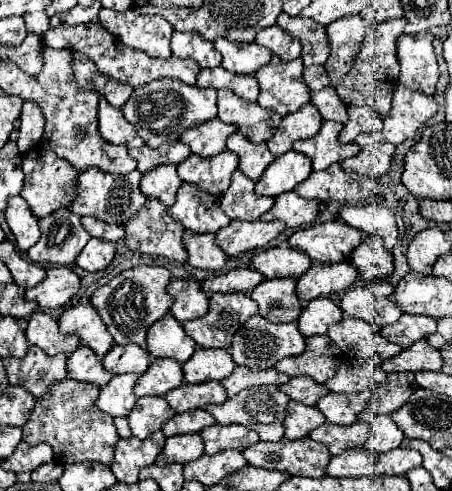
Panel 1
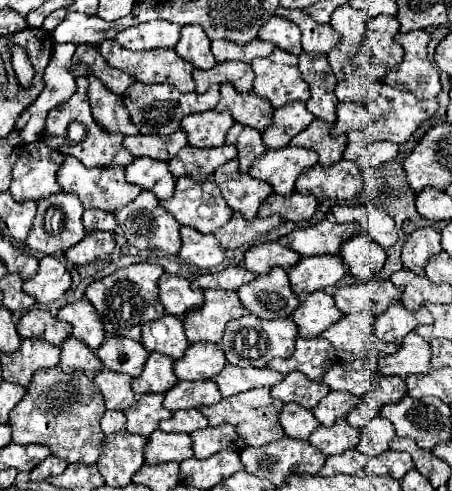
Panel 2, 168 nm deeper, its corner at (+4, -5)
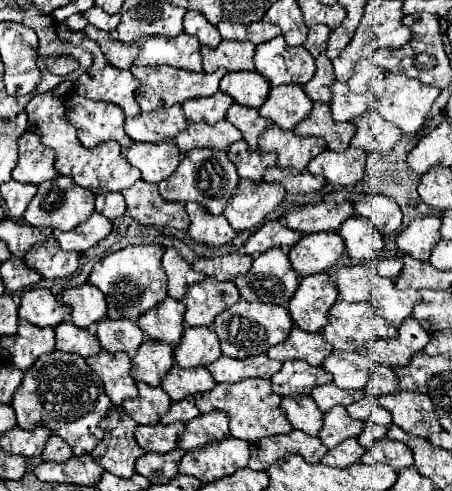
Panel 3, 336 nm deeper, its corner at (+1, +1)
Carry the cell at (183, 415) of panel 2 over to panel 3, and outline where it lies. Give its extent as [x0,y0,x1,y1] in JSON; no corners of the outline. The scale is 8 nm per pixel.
[161,396,201,424]

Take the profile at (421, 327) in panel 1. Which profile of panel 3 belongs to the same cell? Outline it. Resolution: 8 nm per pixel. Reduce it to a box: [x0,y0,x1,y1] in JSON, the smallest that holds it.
[373,278,421,328]

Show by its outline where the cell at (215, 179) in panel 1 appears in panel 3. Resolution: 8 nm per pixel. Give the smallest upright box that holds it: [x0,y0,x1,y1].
[177,120,241,154]

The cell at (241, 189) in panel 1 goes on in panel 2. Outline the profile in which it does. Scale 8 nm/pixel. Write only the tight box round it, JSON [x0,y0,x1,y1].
[214,158,272,220]

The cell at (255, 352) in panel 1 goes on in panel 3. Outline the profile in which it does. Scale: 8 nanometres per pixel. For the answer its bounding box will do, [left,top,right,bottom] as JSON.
[215,300,293,358]

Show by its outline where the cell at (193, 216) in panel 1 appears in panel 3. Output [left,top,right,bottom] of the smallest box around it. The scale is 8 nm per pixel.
[159,150,239,216]

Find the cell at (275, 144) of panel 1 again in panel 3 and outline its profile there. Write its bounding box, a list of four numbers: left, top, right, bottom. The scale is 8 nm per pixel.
[259,86,313,130]

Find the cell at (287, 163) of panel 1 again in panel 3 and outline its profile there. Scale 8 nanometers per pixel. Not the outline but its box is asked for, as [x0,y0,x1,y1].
[257,126,327,172]

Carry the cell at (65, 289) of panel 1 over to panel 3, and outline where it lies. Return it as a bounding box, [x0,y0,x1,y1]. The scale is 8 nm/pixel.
[25,238,79,280]

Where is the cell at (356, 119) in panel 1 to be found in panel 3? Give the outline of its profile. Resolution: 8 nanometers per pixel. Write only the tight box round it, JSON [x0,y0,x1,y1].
[331,80,369,122]

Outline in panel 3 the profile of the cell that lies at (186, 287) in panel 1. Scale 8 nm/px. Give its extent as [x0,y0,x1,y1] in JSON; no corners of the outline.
[163,248,191,300]

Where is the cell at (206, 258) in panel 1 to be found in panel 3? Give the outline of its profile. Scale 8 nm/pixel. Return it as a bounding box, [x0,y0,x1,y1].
[185,202,237,250]

